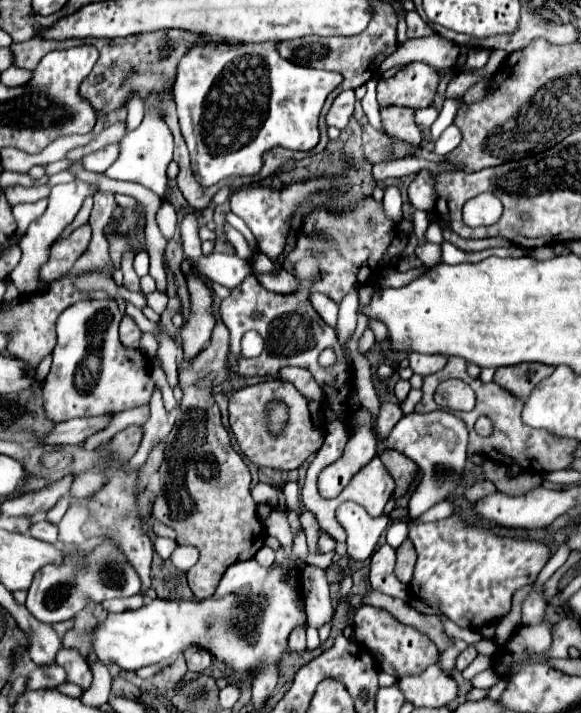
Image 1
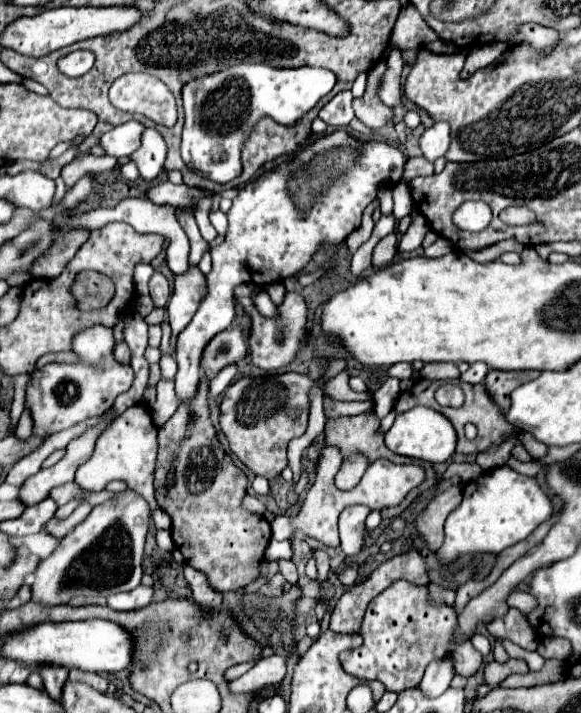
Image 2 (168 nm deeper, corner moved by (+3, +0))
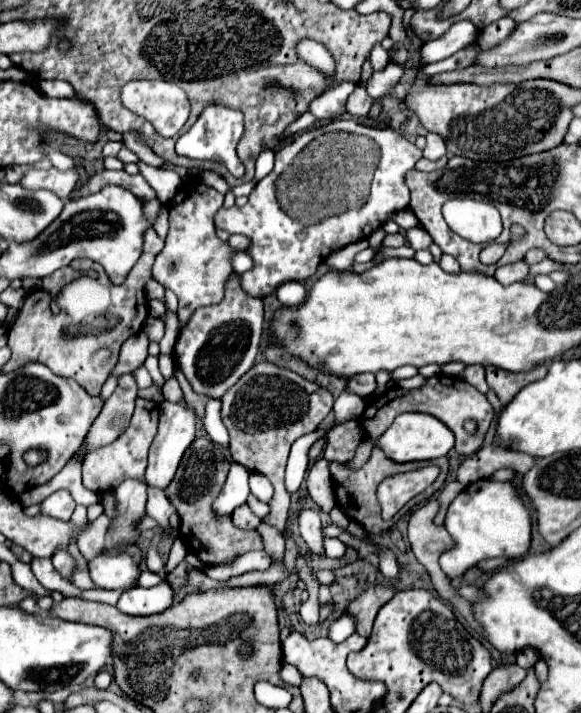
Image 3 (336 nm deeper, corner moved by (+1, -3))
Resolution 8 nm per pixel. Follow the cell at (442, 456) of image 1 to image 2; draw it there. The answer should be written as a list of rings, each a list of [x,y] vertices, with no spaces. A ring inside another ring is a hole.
[[[413,407],[395,419],[393,427],[385,433],[385,445],[393,453],[405,457],[413,457],[429,463],[445,463],[455,453],[457,433],[453,429],[453,423],[443,413],[429,407]]]

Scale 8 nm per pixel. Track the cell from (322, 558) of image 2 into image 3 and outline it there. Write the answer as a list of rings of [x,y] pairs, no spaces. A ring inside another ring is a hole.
[[[303,508],[299,512],[299,530],[301,530],[301,538],[309,544],[309,548],[315,554],[323,554],[323,534],[321,534],[321,520],[317,510],[311,508]]]

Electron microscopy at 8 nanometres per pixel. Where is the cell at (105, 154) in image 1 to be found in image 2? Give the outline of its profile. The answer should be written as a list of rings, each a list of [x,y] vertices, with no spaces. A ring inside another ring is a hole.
[[[127,121],[119,127],[113,127],[111,131],[107,131],[99,145],[103,147],[107,157],[129,157],[141,143],[141,133],[143,133],[143,125],[139,121]]]

